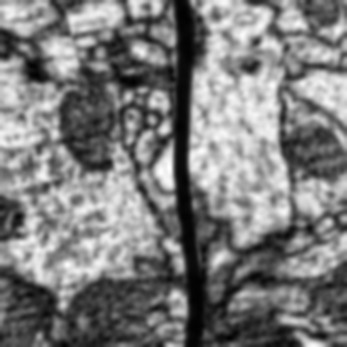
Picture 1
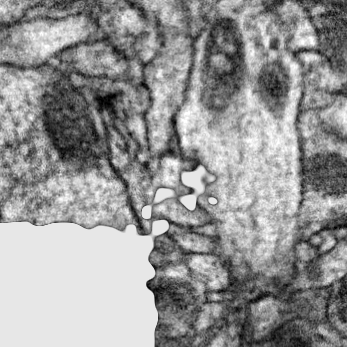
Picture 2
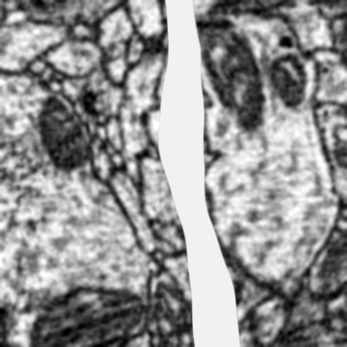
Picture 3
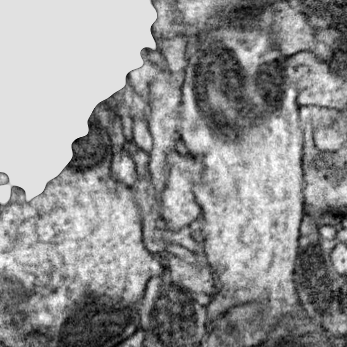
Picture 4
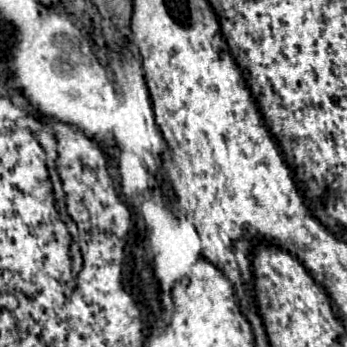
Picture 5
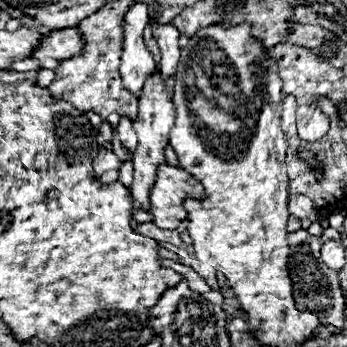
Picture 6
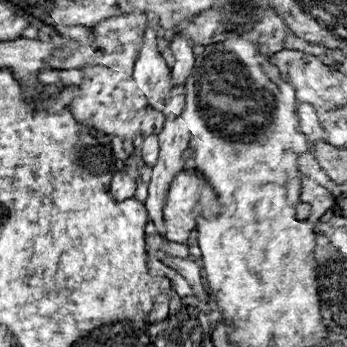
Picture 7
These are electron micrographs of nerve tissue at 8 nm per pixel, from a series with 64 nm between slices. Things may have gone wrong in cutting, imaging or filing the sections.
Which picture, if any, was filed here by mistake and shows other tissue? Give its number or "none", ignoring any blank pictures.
5

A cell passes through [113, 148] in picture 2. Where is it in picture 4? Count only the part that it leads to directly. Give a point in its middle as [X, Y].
[123, 170]

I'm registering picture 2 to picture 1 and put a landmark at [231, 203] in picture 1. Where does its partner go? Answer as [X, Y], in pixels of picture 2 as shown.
[242, 227]

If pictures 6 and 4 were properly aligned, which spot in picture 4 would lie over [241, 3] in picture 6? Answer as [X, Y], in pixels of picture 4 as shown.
[257, 15]

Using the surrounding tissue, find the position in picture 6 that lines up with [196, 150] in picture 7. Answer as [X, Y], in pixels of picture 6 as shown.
[182, 154]

